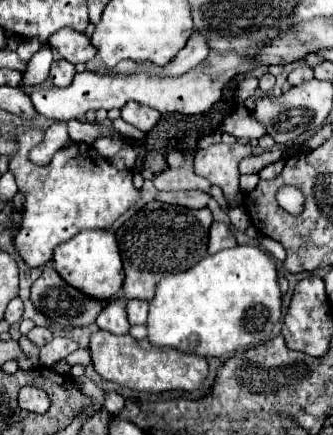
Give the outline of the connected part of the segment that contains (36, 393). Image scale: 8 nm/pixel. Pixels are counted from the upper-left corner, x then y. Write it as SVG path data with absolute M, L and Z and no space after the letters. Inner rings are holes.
M23 387L19 391L19 407L25 411L47 411L49 395L39 387Z

